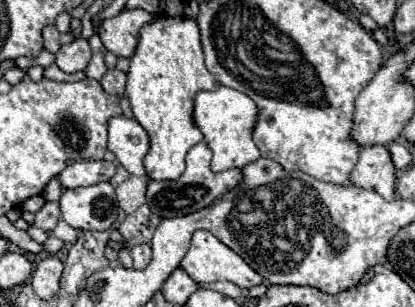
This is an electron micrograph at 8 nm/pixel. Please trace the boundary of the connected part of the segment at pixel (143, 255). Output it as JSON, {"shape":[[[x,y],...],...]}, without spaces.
{"shape":[[[141,243],[141,245],[135,245],[131,249],[131,257],[133,257],[133,267],[135,269],[145,269],[151,261],[151,245],[149,243]]]}

